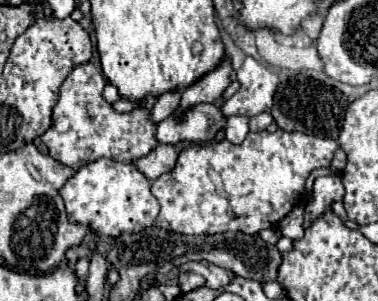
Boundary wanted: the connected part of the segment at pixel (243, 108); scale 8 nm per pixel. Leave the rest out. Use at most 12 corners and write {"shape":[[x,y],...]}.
{"shape":[[248,56],[224,116],[270,112],[278,74]]}

